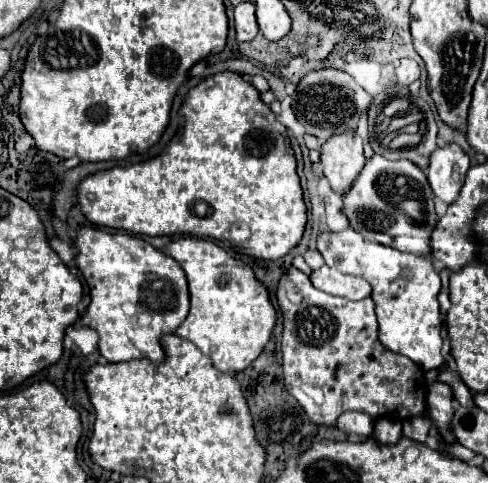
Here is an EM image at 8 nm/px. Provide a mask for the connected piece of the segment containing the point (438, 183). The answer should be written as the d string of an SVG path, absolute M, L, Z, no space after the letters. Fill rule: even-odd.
M445 144L431 154L427 180L437 198L453 204L459 198L467 170L471 168L469 156L457 144Z

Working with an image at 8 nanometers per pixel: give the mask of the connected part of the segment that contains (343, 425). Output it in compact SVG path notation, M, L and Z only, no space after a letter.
M345 412L337 420L337 428L343 430L345 434L359 434L359 436L369 436L373 432L375 420L363 412Z

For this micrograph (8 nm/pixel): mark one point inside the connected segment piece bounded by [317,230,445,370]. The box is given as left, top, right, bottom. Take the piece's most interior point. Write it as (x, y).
(405, 288)

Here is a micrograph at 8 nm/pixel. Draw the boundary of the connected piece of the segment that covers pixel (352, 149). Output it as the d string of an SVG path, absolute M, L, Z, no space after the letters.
M357 132L333 136L323 144L321 160L325 164L323 174L329 180L333 192L345 196L345 192L353 186L367 162L361 136Z

